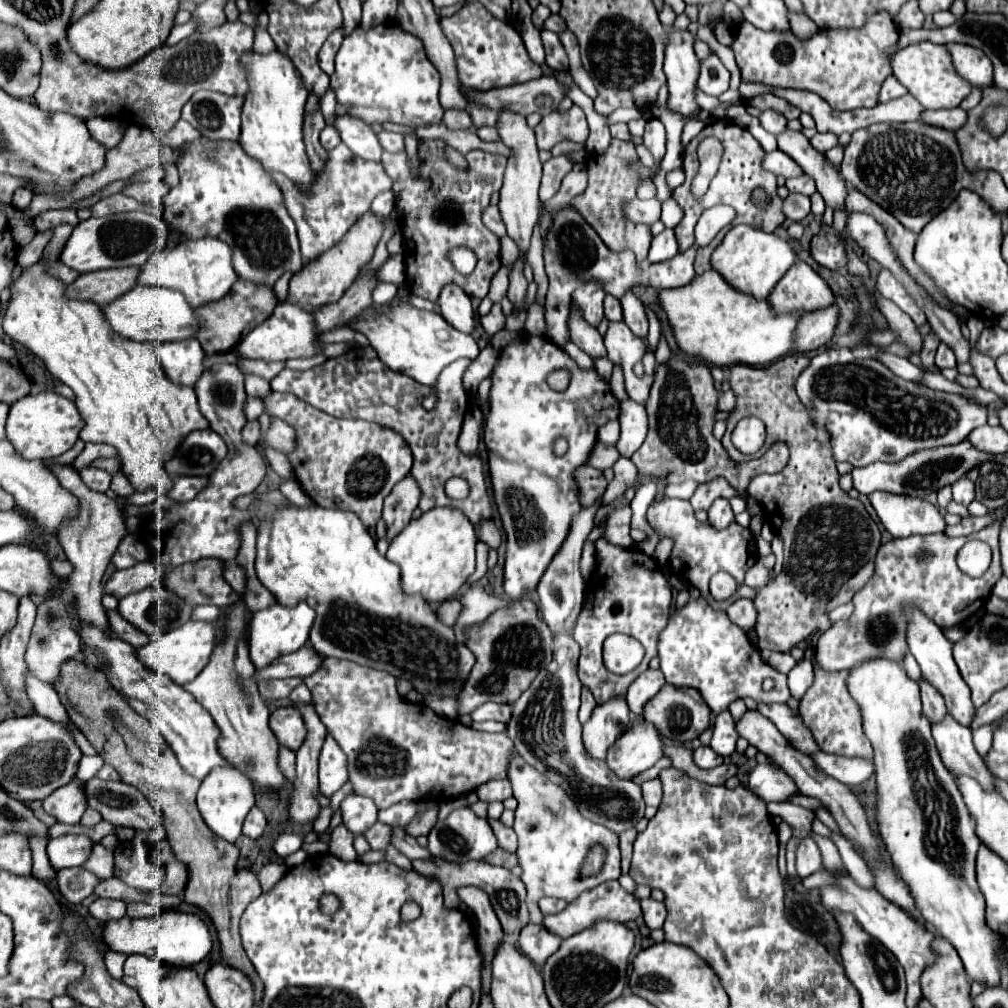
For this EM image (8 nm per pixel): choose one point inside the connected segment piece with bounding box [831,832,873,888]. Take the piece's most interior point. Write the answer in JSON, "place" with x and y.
{"place":[855,866]}

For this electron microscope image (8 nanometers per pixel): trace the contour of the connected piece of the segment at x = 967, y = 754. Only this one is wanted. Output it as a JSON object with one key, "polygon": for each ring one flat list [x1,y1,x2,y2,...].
{"polygon":[[947,712,943,720,935,722,933,738,935,738,943,764,953,774,967,774,967,776,979,780,979,784,985,790,993,788,991,774,989,774,983,758,979,758,979,754,977,754,973,740,971,740,971,730,967,726,961,726]]}

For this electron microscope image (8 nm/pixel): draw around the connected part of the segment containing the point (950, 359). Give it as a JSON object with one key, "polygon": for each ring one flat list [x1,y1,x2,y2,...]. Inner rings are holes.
{"polygon":[[939,344,939,350,937,350,937,356,935,356,935,364,943,370,943,368,955,368,957,362,955,362,955,354,953,350,947,346,947,344]]}

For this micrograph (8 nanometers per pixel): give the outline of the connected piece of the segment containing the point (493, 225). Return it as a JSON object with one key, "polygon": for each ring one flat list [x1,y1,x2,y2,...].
{"polygon":[[489,206,487,210,485,210,485,218,483,218,483,222,485,222,485,226,491,230,491,232,495,232,497,236,505,236,505,224,503,224,503,220,501,220,501,214,499,214,499,208,497,206]]}

